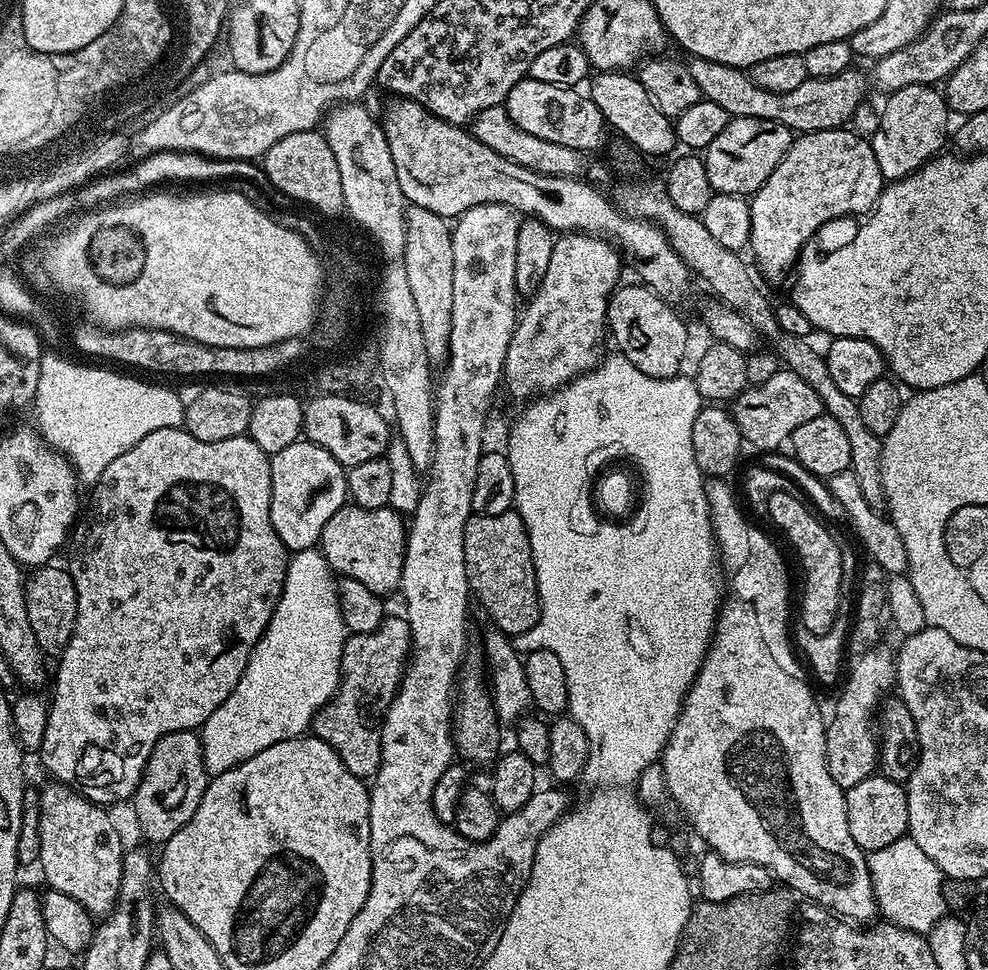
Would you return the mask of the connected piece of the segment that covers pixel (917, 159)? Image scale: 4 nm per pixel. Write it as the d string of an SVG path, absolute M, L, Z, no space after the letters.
M930 84L902 86L902 90L887 93L885 100L880 129L870 136L870 143L874 158L878 158L878 170L882 170L885 181L891 182L914 174L943 149L944 139L950 136L950 109L947 100Z

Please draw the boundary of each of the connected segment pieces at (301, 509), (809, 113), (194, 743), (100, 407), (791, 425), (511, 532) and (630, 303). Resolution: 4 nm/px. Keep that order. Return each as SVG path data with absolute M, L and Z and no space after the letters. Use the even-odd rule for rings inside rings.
M307 438L295 440L286 450L271 453L270 459L270 522L278 538L282 538L289 553L316 548L326 522L349 499L344 465L336 461L330 450L322 450L322 446Z
M695 58L689 59L687 66L694 82L698 82L703 99L718 102L718 106L722 106L729 117L762 118L778 122L796 134L845 127L849 123L847 120L859 110L864 95L870 89L865 73L863 76L856 72L855 67L848 68L842 74L834 74L834 78L809 78L795 90L789 90L786 94L774 94L770 90L762 90L762 86L753 82L751 75L743 68Z
M195 731L166 734L154 746L136 787L136 795L130 801L131 807L136 807L141 834L153 840L156 846L163 845L165 840L178 834L178 830L190 822L194 810L198 810L198 802L202 802L209 779L199 735Z
M60 356L40 357L40 377L34 401L36 408L36 424L45 444L56 449L67 457L75 469L79 483L91 486L98 478L102 478L102 470L118 458L118 454L126 454L134 442L142 442L146 434L154 434L154 430L163 428L179 428L184 423L185 401L172 388L163 388L160 384L147 384L144 380L135 380L132 376L123 376L123 371L113 370L108 366L91 368L88 364L71 364Z
M781 370L774 373L766 382L752 384L744 393L731 401L732 417L738 422L745 445L753 444L756 448L776 448L779 444L787 445L791 441L794 430L802 426L802 422L810 422L814 418L825 415L822 398L798 374Z
M515 510L502 514L473 514L464 528L464 565L468 575L471 595L484 607L484 612L493 620L495 627L509 638L526 634L540 617L540 599L536 585L536 571L532 565L530 538L526 534L524 519Z
M635 283L617 287L608 298L606 324L610 336L616 339L620 347L617 349L622 355L630 358L630 362L634 362L642 374L668 380L681 371L680 363L688 352L688 328L673 305L643 283Z

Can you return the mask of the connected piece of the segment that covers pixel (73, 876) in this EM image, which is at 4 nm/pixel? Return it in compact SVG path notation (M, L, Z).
M48 782L40 793L40 858L38 868L44 871L48 879L47 887L53 892L70 894L74 902L82 905L93 917L104 918L112 911L116 903L116 895L122 882L122 858L126 844L120 841L120 832L116 824L107 816L105 809L99 804L92 804L75 787Z

